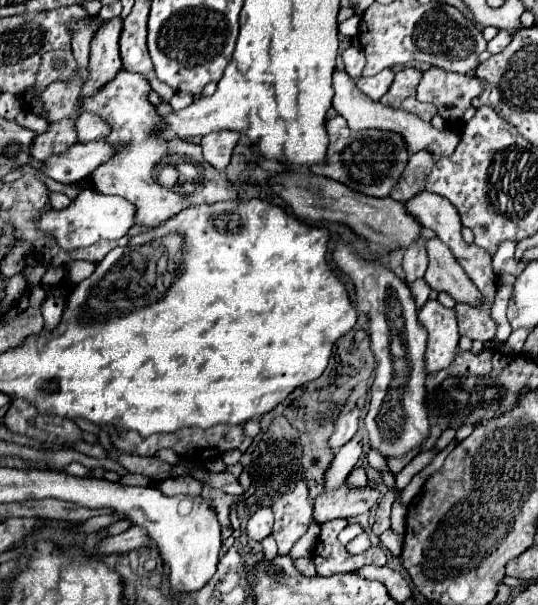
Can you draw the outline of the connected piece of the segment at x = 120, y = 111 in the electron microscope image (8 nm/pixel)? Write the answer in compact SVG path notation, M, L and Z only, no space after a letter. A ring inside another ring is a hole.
M94 16L94 22L90 22L90 26L86 26L86 22L82 22L82 26L78 26L78 34L74 34L72 52L74 52L74 58L78 64L76 76L70 78L70 82L66 82L66 80L52 82L42 92L34 94L38 98L38 102L42 102L44 118L50 124L58 122L62 118L76 118L82 112L90 112L90 114L100 116L110 126L110 134L106 136L106 140L114 148L114 156L92 172L90 178L92 178L94 190L100 194L116 194L116 196L122 196L128 202L132 202L136 206L134 222L138 226L146 226L146 228L156 228L162 222L166 222L168 218L176 216L178 212L182 212L184 208L194 206L194 204L214 204L220 200L236 200L238 194L232 188L232 184L228 182L226 174L222 170L214 170L202 158L200 144L192 144L182 138L170 138L170 140L164 138L162 116L156 112L156 106L148 100L148 94L152 92L152 88L142 74L120 70L116 74L116 78L106 82L96 94L82 96L82 88L90 74L90 70L88 70L90 40L100 22L102 20L98 16ZM178 156L186 156L188 162L192 162L200 170L202 178L198 178L198 182L192 184L192 192L168 190L158 184L160 168L164 164L168 164L170 160L176 160Z

